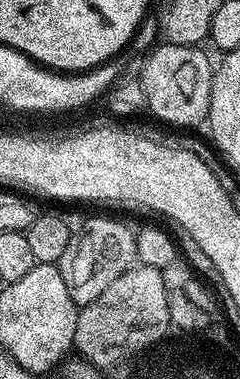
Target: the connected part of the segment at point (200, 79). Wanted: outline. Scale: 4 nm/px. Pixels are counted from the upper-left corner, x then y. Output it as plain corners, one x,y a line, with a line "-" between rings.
159,43
150,48
146,61
142,64
140,79
142,93
146,99
146,108
158,120
166,124
175,124
178,128
194,128
197,124
205,125
210,114
210,99
212,98
212,82
214,81
215,65
210,64
208,57
202,53
201,47
193,44

